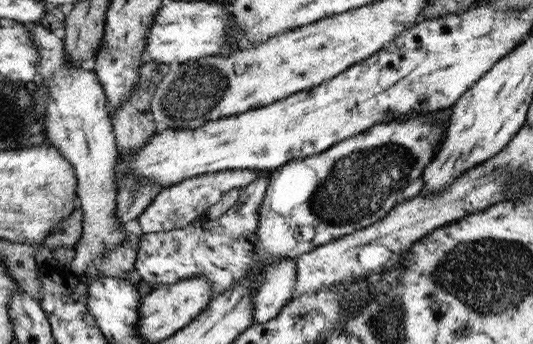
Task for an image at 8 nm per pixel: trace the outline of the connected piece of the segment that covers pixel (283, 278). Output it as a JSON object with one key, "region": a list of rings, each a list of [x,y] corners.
{"region":[[[261,170],[260,176],[240,189],[233,206],[215,220],[200,217],[180,229],[142,234],[134,262],[135,272],[153,288],[169,286],[191,277],[206,278],[211,283],[209,300],[229,286],[249,279],[254,282],[249,289],[253,322],[265,323],[275,318],[293,295],[296,272],[295,261],[291,258],[266,262],[254,252],[258,208],[267,188],[268,174],[269,171]]]}

